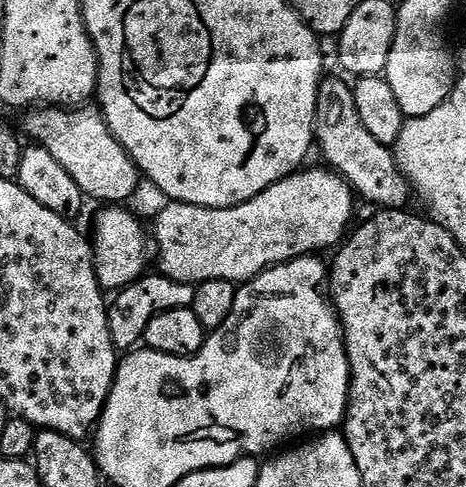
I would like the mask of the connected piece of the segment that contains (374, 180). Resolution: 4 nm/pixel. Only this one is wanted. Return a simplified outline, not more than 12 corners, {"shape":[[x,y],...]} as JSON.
{"shape":[[325,78],[314,143],[376,209],[400,209],[408,178],[362,125],[349,84]]}

